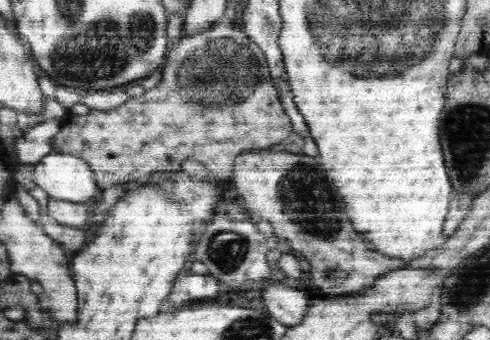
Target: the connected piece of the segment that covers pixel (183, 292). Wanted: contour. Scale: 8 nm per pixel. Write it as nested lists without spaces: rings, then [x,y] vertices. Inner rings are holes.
[[[188,266],[180,272],[168,296],[168,302],[173,307],[195,302],[197,299],[215,298],[219,294],[220,282],[215,277],[195,274]]]

